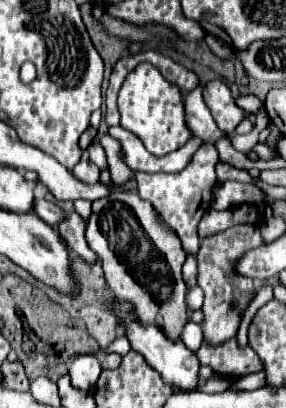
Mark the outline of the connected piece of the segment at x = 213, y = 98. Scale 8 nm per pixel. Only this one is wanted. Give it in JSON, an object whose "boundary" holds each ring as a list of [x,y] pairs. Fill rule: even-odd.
{"boundary":[[[212,79],[204,85],[204,103],[208,105],[216,125],[228,133],[232,133],[246,115],[244,109],[236,105],[230,87],[220,79]]]}

